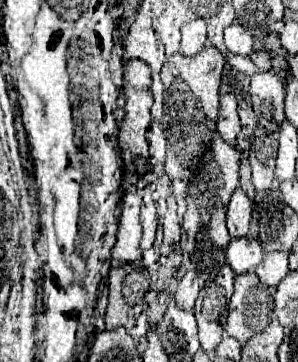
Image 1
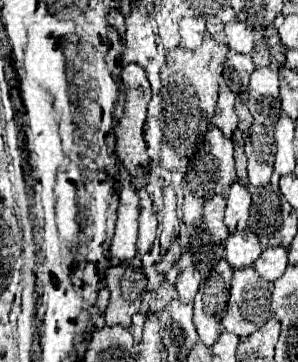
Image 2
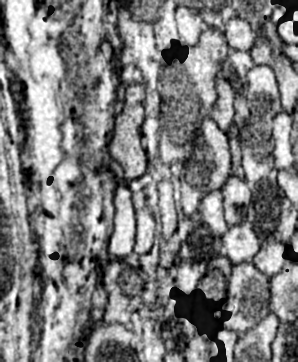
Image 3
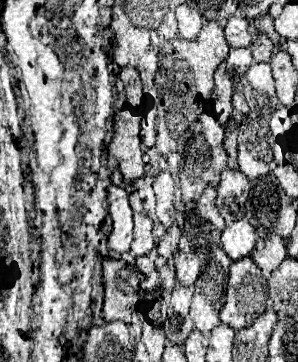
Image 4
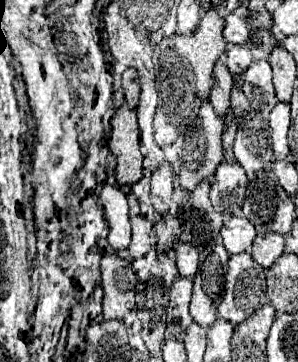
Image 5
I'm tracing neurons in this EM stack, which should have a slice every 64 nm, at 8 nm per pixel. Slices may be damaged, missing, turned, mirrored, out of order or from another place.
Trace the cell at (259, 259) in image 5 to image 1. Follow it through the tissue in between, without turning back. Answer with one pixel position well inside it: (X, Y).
(275, 267)

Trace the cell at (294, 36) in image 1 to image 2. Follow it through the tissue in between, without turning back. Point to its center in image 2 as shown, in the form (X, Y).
(296, 34)

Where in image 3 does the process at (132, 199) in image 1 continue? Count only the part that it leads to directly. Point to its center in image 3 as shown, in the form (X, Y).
(122, 243)

